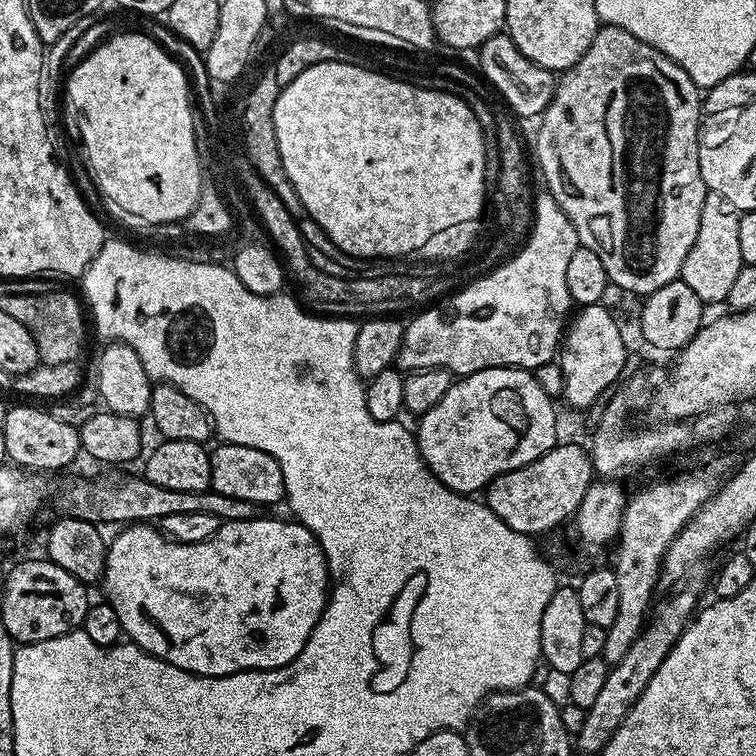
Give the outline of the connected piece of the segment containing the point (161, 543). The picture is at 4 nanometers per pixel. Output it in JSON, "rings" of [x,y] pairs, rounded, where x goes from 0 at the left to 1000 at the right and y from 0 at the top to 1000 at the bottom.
{"rings":[[[344,687],[303,688],[278,713],[255,720],[224,714],[201,693],[160,697],[143,720],[135,763],[140,798],[156,812],[160,837],[190,862],[263,894],[357,886],[394,870],[434,800],[434,739],[403,693]]]}

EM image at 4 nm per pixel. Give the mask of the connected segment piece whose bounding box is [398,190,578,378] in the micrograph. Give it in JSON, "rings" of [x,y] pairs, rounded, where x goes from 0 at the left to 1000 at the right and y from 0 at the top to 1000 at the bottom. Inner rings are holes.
{"rings":[[[724,251],[716,253],[716,259],[713,255],[713,258],[708,261],[706,269],[709,272],[709,288],[704,294],[704,308],[700,310],[693,321],[693,327],[689,328],[677,343],[668,344],[665,349],[659,351],[652,360],[643,362],[640,366],[634,366],[631,370],[615,374],[612,377],[612,380],[615,380],[614,382],[610,380],[607,384],[598,386],[591,394],[583,396],[581,399],[562,406],[560,410],[552,411],[549,417],[546,417],[552,418],[548,419],[545,425],[541,422],[538,427],[536,427],[534,451],[529,459],[529,470],[526,472],[526,481],[530,488],[589,487],[589,489],[598,493],[599,499],[607,500],[620,497],[628,492],[636,492],[644,487],[696,487],[708,489],[720,481],[731,480],[733,472],[742,459],[743,446],[749,438],[749,425],[754,418],[751,407],[755,409],[758,406],[757,396],[754,394],[754,384],[749,384],[749,351],[754,347],[754,336],[759,336],[759,331],[765,327],[765,319],[762,316],[762,306],[754,294],[754,288],[741,276],[738,267]]]}

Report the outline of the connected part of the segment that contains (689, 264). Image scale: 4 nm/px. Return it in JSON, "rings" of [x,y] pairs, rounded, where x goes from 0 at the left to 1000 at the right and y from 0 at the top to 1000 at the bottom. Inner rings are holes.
{"rings":[[[933,253],[931,266],[929,267],[929,288],[923,294],[923,315],[918,315],[918,325],[913,325],[913,336],[907,336],[907,347],[902,347],[902,357],[898,362],[898,369],[907,373],[907,378],[913,378],[913,384],[918,384],[918,389],[923,389],[923,394],[930,397],[933,403],[942,405],[951,399],[962,398],[963,390],[966,389],[966,382],[968,382],[970,374],[976,364],[976,357],[984,354],[984,343],[981,341],[980,317],[976,311],[976,299],[979,298],[980,282],[974,278],[971,271],[960,265],[955,258],[944,255],[942,253]]]}

